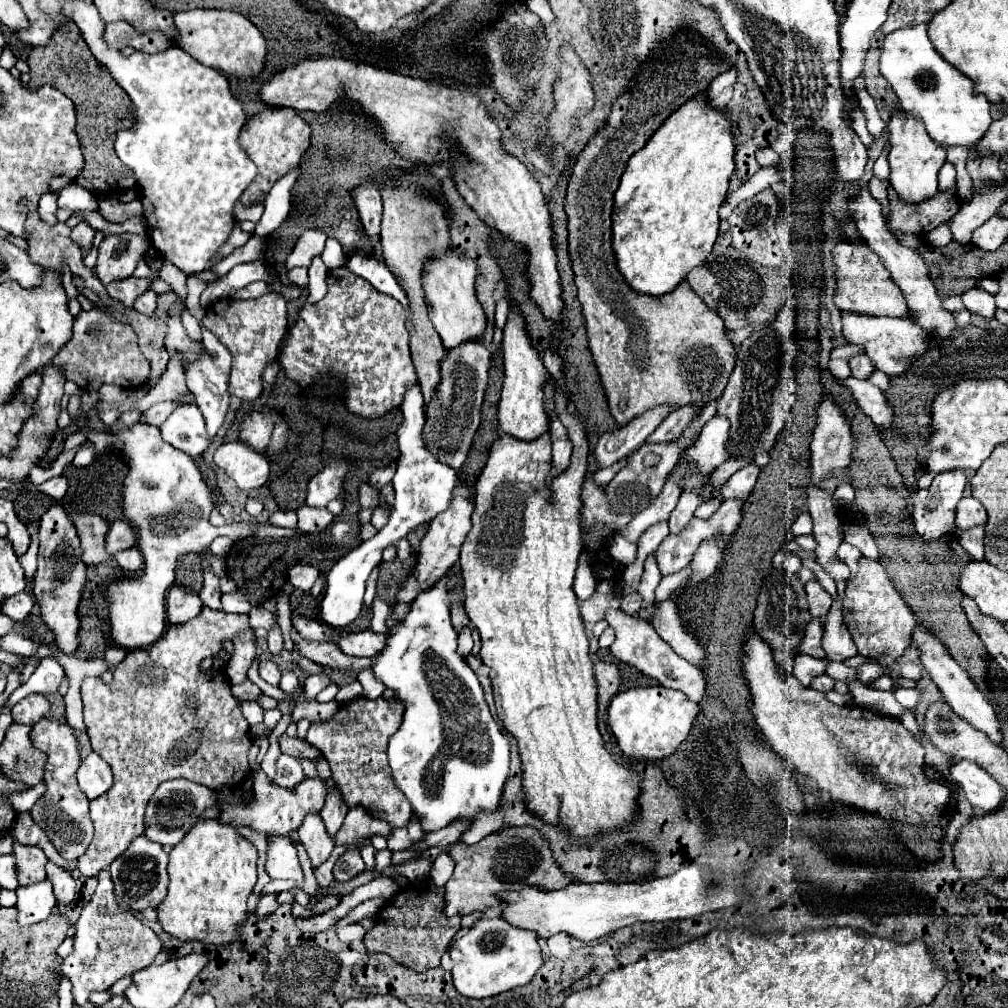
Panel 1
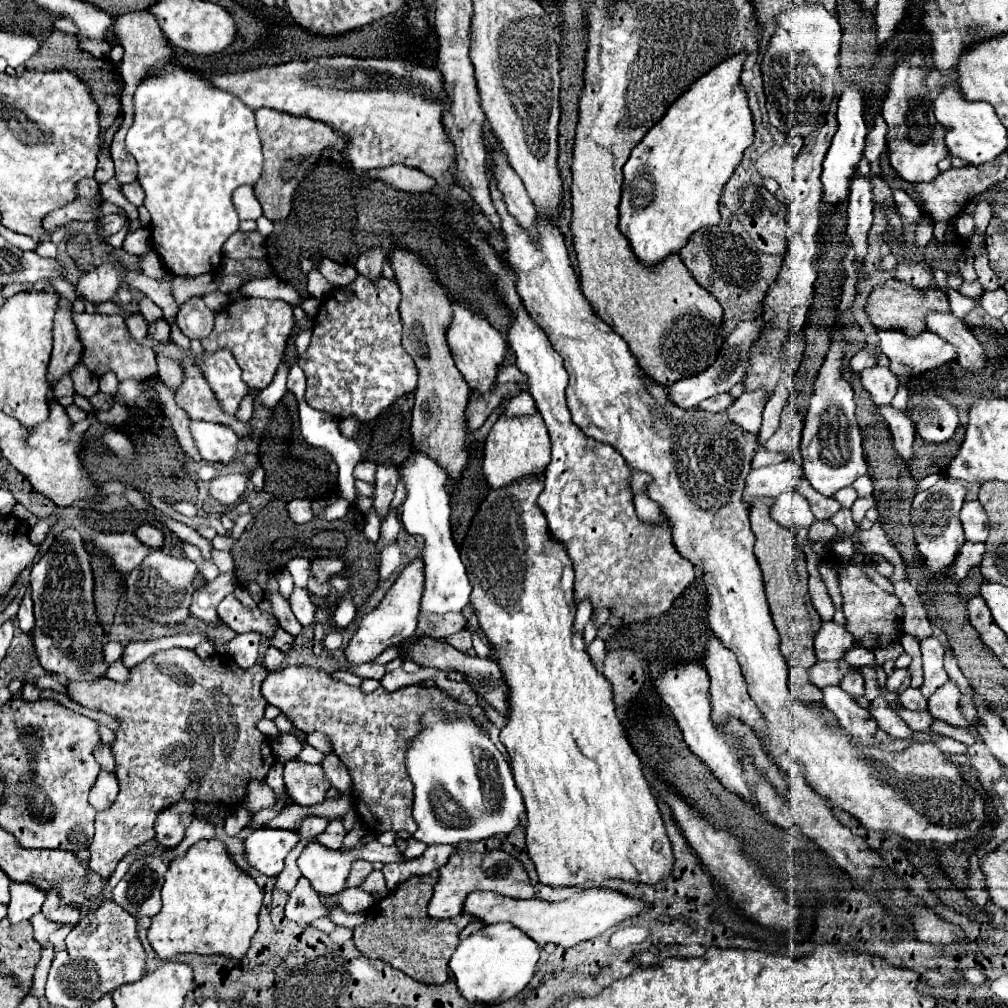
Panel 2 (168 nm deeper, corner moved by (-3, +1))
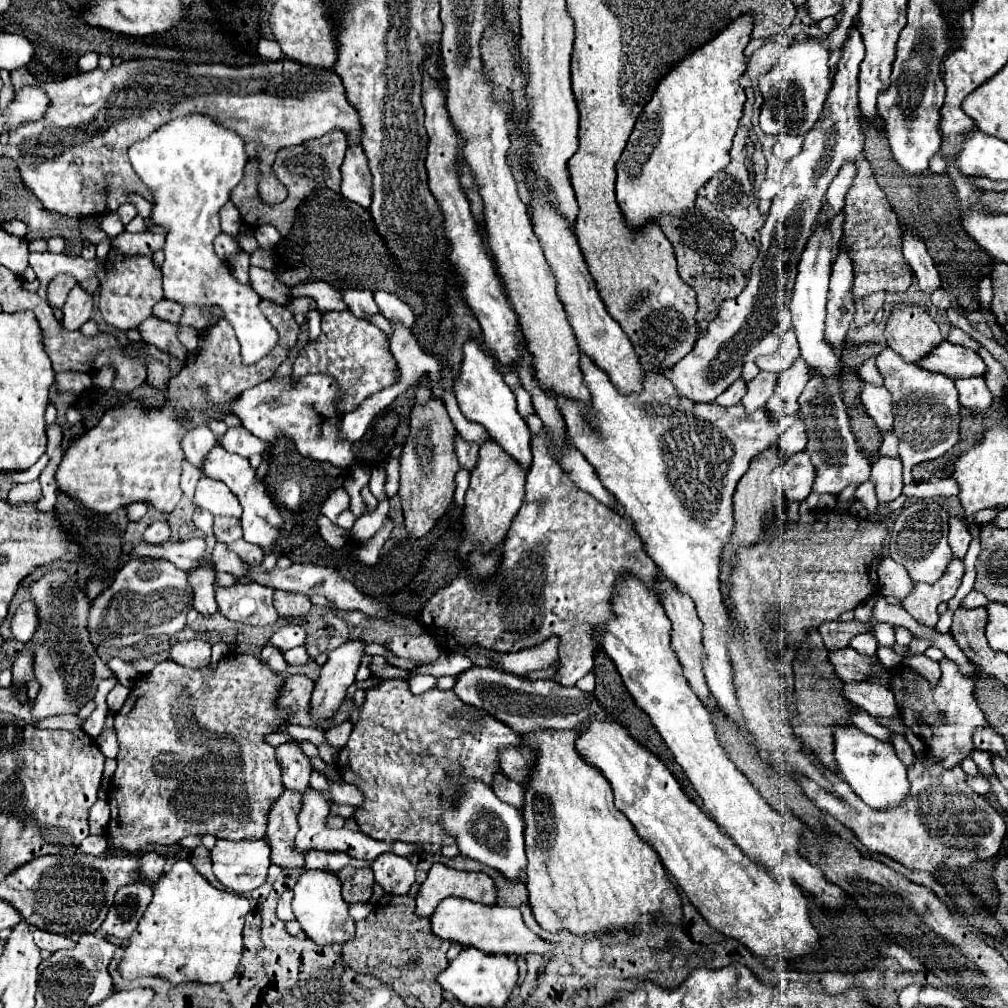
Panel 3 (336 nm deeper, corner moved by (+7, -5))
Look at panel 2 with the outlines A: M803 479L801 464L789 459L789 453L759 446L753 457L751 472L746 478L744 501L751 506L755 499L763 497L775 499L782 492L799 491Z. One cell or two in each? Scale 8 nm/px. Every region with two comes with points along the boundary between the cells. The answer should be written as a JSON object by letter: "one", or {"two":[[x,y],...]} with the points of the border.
{"A":{"two":[[788,459],[769,464],[751,469]]}}

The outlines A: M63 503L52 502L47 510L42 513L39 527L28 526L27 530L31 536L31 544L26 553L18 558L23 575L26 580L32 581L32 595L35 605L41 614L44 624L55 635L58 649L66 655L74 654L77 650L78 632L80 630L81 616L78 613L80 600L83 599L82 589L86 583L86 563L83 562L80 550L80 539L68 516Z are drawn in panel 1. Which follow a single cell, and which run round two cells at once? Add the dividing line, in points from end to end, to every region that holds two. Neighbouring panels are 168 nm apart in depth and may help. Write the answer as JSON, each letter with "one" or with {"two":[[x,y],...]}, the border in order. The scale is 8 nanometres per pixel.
{"A":{"two":[[38,528],[37,566],[32,580]]}}

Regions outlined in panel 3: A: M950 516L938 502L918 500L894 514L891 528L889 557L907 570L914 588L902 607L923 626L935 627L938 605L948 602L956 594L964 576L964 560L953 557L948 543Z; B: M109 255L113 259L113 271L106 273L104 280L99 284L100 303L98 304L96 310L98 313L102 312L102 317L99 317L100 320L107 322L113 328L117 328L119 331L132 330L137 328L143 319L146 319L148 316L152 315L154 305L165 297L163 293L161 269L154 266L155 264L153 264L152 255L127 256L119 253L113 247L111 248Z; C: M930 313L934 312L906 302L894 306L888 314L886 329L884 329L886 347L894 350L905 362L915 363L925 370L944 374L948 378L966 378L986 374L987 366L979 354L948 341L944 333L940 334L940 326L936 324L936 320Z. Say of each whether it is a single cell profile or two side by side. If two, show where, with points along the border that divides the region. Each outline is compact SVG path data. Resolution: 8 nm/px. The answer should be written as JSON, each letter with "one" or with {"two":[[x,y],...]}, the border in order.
{"A":{"two":[[953,557],[947,564],[943,574],[936,581],[914,584]]},"B":"one","C":{"two":[[945,339],[937,343],[915,363]]}}

